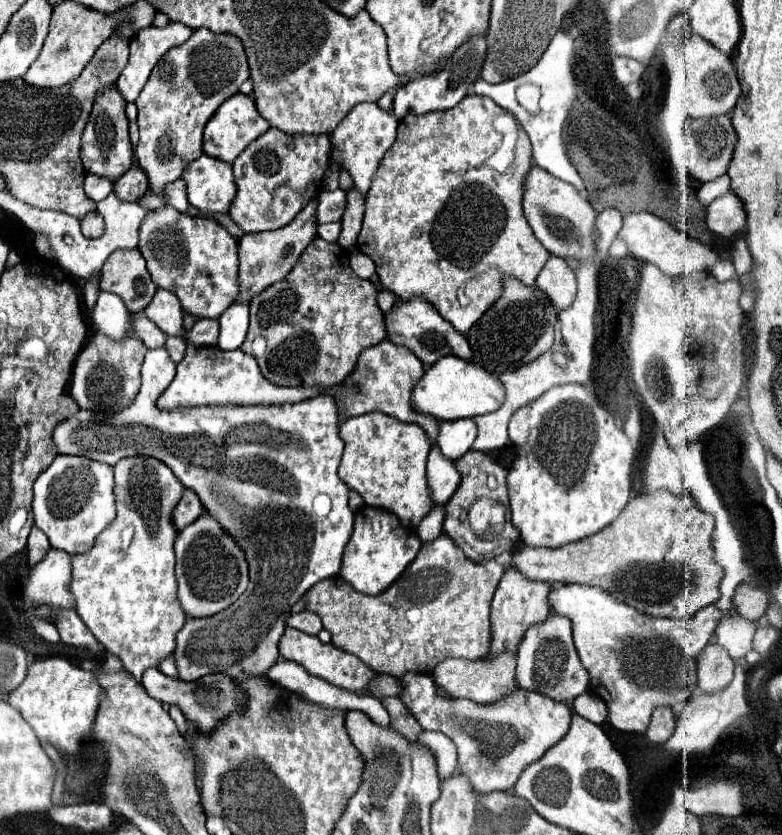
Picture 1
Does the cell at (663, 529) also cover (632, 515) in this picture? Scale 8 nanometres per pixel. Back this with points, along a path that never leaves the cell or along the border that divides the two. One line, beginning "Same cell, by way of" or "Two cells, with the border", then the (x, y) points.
Same cell, by way of (668, 522), (657, 522)

